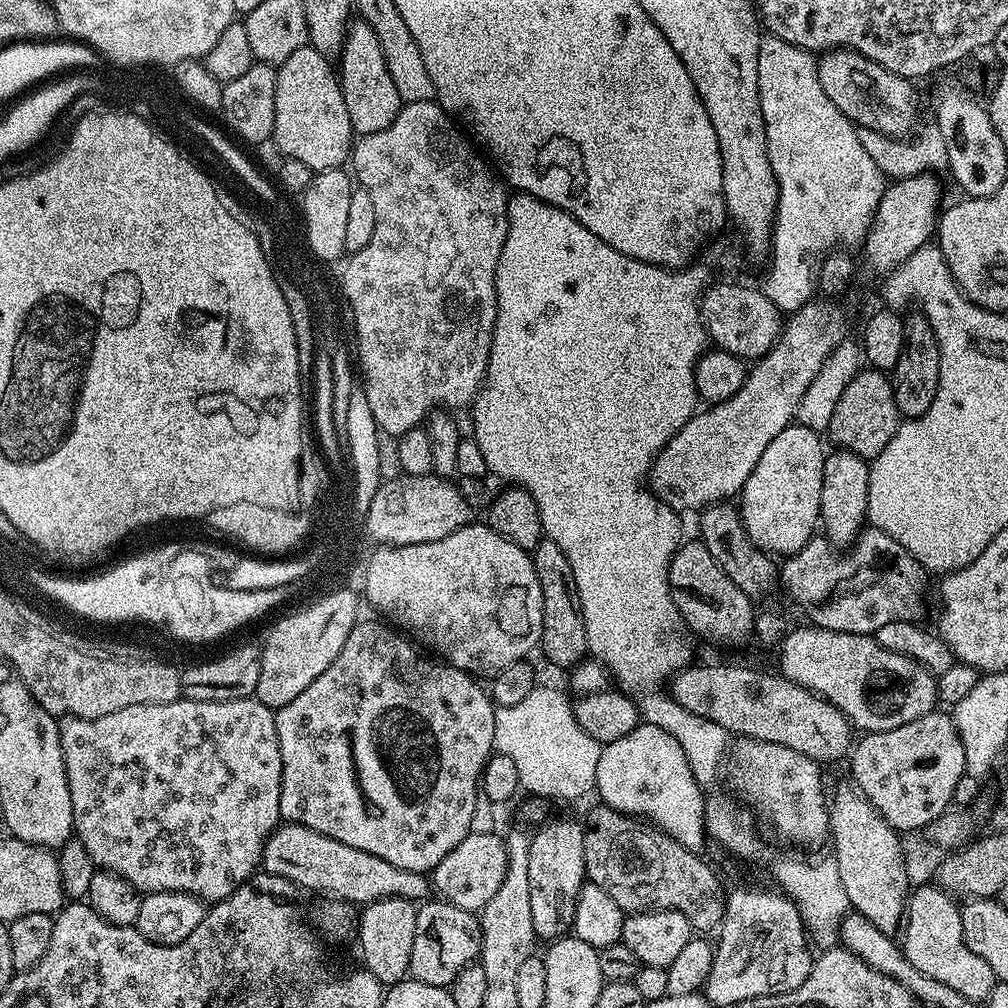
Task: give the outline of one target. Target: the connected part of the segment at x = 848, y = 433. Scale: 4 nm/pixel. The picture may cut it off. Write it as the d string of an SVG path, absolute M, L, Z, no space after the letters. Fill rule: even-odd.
M861 370L838 399L826 432L828 436L832 435L836 443L833 445L837 449L865 458L875 458L882 454L882 450L886 450L890 438L894 438L901 423L902 417L896 405L891 379L880 370Z

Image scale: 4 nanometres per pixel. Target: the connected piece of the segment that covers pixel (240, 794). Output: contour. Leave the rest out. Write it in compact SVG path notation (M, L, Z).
M247 696L241 700L215 700L214 702L202 702L201 700L179 699L174 702L162 702L161 704L143 704L142 706L125 706L123 710L114 710L114 714L102 714L102 718L78 718L77 716L66 716L59 721L60 741L62 742L62 758L66 766L66 782L70 786L70 806L72 807L72 831L75 839L86 846L86 854L96 863L97 869L113 872L126 882L136 887L137 892L147 894L150 892L185 892L191 896L198 897L205 902L224 900L238 886L242 886L261 867L264 859L264 843L268 841L268 835L280 827L282 817L280 814L280 795L282 794L282 750L278 750L278 726L276 725L276 713L267 708L260 700Z

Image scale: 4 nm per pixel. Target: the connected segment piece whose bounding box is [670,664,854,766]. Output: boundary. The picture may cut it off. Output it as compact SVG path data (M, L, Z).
M696 664L693 668L685 666L672 677L670 695L680 706L692 714L698 714L698 718L718 722L718 726L737 737L781 744L790 750L798 750L798 754L806 754L806 758L824 766L831 760L840 760L843 756L845 759L854 744L854 729L844 712L812 689L772 672L759 672L744 664Z

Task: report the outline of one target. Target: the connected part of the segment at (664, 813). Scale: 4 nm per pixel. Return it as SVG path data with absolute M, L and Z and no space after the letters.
M641 722L630 734L603 745L595 791L609 808L643 818L692 852L703 849L706 794L694 778L678 738L666 734L666 730Z

